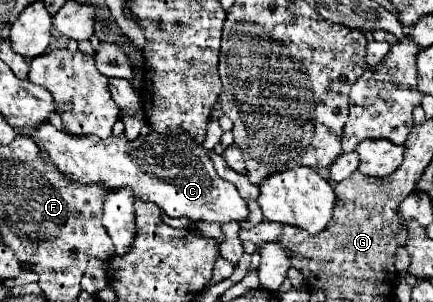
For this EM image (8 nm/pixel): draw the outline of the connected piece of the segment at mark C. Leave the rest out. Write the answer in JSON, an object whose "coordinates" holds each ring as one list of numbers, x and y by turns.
{"coordinates":[[42,123,30,135,38,149,46,151,52,163,72,181,78,183,104,183,106,187,130,187,134,199,156,203,170,217,190,217,192,221,226,223,244,221,248,217,246,201,238,195,236,187,218,177,210,151,196,143,186,131,174,135,160,135,150,131,146,137,128,141,124,135,100,139,96,135,76,137,58,131,52,123]]}

